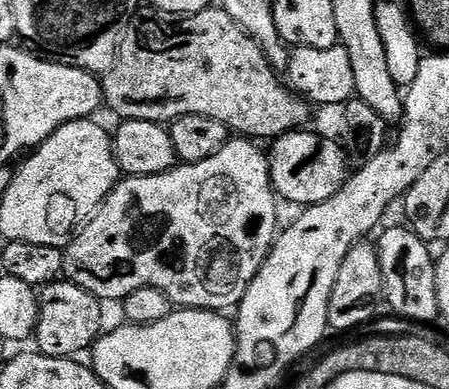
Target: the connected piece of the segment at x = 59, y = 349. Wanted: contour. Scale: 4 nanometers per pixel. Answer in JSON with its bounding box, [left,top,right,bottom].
[33,281,104,359]

